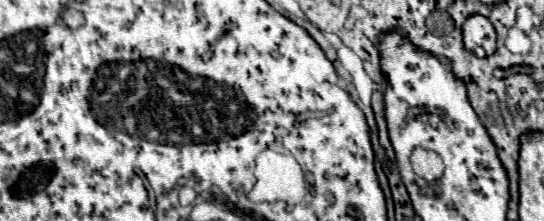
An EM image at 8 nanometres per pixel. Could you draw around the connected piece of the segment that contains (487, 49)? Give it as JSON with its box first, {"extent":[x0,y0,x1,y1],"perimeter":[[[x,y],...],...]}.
{"extent":[464,16,496,56],"perimeter":[[[470,16],[464,22],[464,46],[476,56],[488,56],[496,50],[496,32],[482,16]]]}

